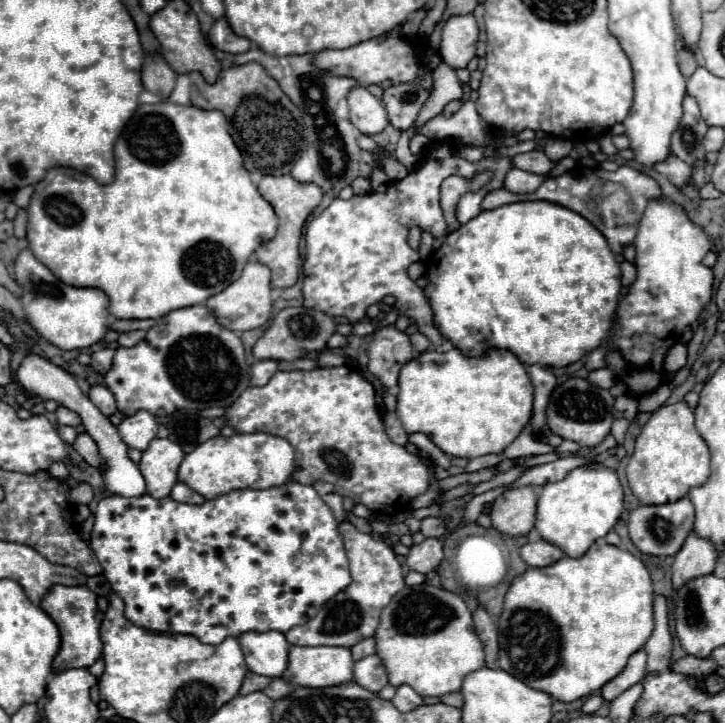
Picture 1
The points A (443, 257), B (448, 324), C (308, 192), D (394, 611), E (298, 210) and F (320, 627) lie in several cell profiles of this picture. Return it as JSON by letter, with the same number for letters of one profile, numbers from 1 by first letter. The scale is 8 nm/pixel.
{"A":1,"B":1,"C":2,"D":3,"E":2,"F":4}

